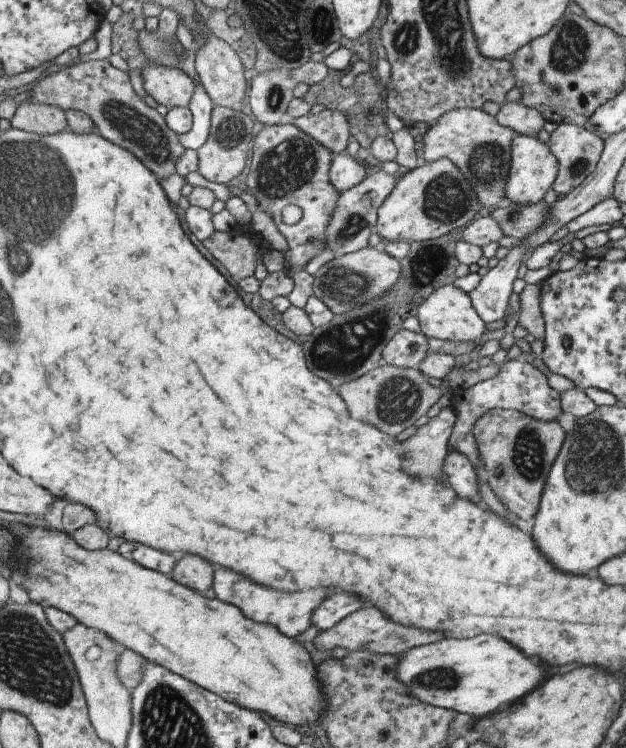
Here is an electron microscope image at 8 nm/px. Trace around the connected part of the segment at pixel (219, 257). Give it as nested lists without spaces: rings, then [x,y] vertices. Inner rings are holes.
[[[233,230],[213,234],[201,240],[203,247],[229,272],[233,280],[250,277],[256,267],[257,248],[244,232],[233,236]]]

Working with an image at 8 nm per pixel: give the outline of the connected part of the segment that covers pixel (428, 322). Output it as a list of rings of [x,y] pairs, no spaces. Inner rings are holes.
[[[445,284],[441,288],[435,289],[419,305],[415,317],[423,336],[451,342],[475,342],[483,336],[483,330],[486,326],[477,312],[473,310],[467,293],[455,288],[453,284]]]

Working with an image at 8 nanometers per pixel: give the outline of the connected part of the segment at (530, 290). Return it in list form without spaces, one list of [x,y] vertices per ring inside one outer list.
[[[536,283],[526,284],[523,287],[517,294],[520,308],[515,314],[518,317],[517,325],[521,326],[526,334],[530,334],[535,340],[541,340],[541,344],[544,344],[543,320],[539,310],[539,286],[540,283]]]

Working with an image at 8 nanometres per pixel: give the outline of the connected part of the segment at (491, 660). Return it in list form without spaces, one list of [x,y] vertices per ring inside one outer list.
[[[479,634],[473,638],[455,640],[454,638],[441,639],[437,642],[421,645],[406,650],[397,657],[395,678],[405,686],[405,692],[415,700],[439,708],[461,712],[473,717],[487,716],[497,712],[503,706],[509,706],[529,694],[535,686],[541,684],[545,678],[543,664],[535,658],[527,658],[521,650],[505,642],[495,634]]]

